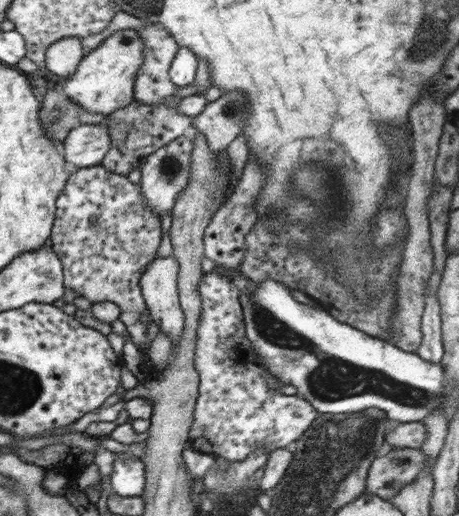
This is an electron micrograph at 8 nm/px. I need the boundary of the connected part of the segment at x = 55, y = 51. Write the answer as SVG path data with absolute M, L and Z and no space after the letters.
M65 37L48 47L45 67L54 75L71 78L84 56L81 38Z

